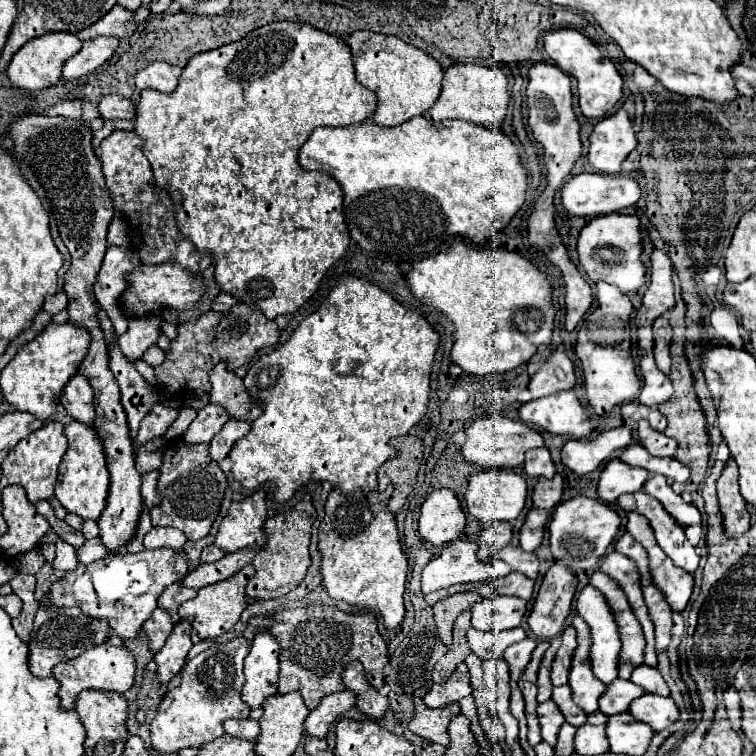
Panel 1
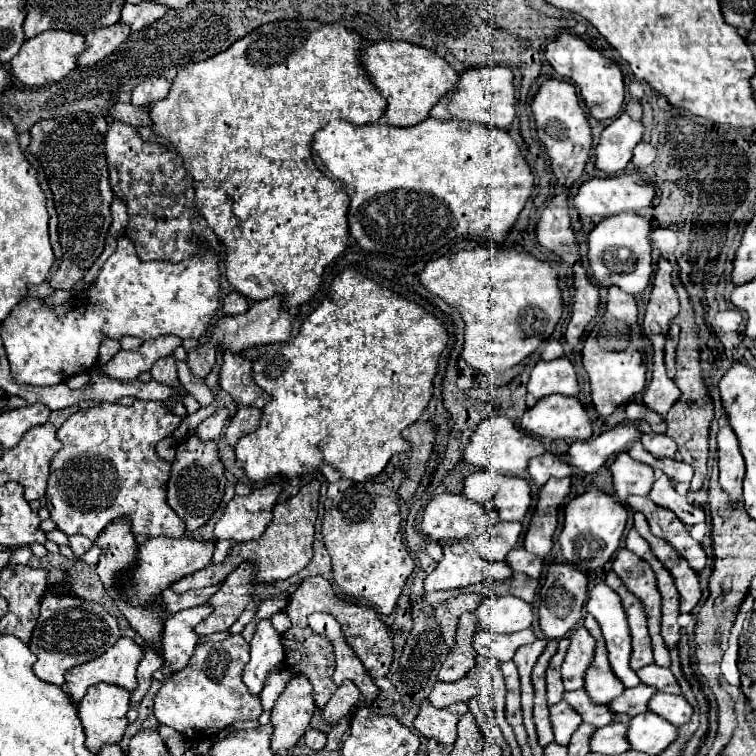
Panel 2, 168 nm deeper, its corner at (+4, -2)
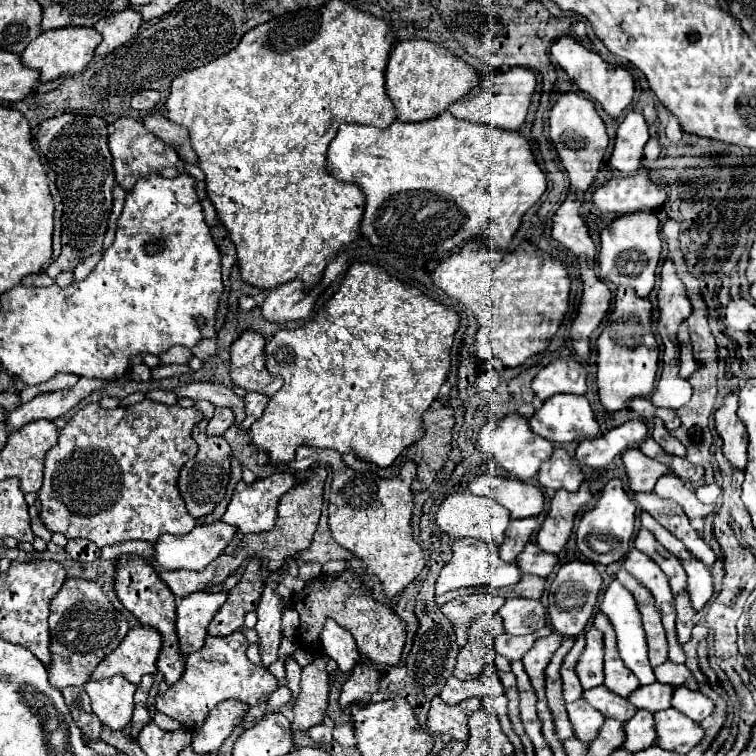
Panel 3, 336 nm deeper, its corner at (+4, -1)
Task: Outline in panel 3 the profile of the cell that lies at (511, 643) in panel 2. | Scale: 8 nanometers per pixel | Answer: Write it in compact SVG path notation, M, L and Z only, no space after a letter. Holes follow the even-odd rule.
M543 627L539 633L533 633L533 635L513 637L513 635L505 633L505 635L499 635L499 637L495 637L495 639L493 639L493 637L487 637L487 641L493 641L493 643L495 643L499 655L507 657L509 661L517 661L517 659L521 659L521 657L533 647L533 643L537 641L537 637L547 637L547 635L551 635L551 633L553 633L551 627Z

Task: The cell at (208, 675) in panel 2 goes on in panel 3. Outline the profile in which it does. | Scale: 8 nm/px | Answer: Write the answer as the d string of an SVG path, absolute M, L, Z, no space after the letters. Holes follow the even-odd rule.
M235 631L223 639L207 635L203 649L185 657L185 673L181 681L169 687L163 697L157 697L157 711L195 731L203 725L209 711L215 709L223 699L239 699L251 707L257 705L263 695L277 689L277 679L267 669L257 667L247 659L247 647L249 641L245 639L243 631Z

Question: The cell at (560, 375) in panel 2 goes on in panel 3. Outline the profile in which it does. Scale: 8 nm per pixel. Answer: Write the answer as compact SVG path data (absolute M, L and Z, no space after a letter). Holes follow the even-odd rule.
M555 359L547 367L543 367L533 379L533 391L541 401L557 393L587 393L587 373L581 363L573 359Z

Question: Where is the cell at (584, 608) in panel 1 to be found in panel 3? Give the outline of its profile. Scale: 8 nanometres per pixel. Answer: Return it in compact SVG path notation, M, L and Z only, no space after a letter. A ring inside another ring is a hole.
M617 579L605 591L603 601L601 601L601 611L611 619L613 627L615 627L617 647L619 647L619 655L621 655L623 663L633 671L633 675L641 681L641 685L655 683L655 673L653 673L653 667L651 667L649 657L647 657L647 641L645 641L645 629L643 629L641 613L637 609L637 603L635 603L633 595Z

